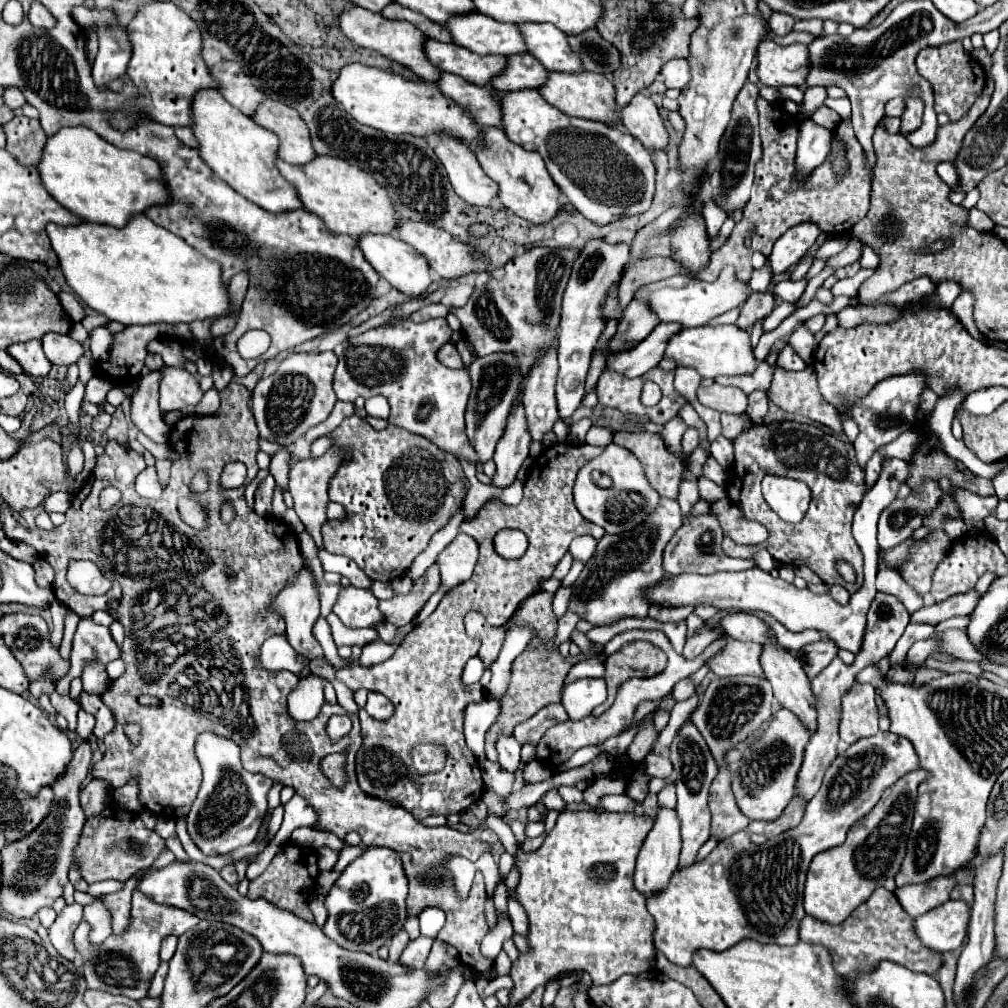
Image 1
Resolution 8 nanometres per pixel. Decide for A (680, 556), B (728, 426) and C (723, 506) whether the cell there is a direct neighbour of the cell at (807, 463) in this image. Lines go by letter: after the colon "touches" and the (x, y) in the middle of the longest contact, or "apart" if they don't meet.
A: touches (731, 556)
B: touches (741, 432)
C: touches (749, 520)

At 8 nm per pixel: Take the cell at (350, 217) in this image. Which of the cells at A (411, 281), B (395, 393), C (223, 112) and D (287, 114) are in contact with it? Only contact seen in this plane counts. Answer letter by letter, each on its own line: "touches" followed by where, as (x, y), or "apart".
A: touches (375, 232)
B: apart
C: touches (287, 182)
D: touches (295, 164)

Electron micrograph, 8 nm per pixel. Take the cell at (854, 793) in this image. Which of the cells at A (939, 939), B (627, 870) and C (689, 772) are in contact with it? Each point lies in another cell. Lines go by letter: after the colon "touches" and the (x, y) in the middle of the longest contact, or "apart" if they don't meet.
A: apart
B: touches (653, 922)
C: touches (688, 864)

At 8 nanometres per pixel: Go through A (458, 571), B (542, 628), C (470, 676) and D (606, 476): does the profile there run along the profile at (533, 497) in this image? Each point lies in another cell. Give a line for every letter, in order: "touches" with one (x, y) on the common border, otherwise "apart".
A: touches (463, 581)
B: touches (523, 601)
C: touches (462, 672)
D: touches (573, 497)

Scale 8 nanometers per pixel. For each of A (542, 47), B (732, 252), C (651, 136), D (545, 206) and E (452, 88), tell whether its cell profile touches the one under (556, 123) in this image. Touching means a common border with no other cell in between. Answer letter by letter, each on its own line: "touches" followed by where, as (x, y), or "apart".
A: apart
B: apart
C: touches (634, 137)
D: touches (540, 157)
E: touches (500, 109)

